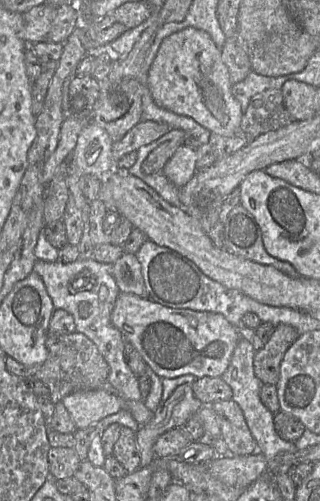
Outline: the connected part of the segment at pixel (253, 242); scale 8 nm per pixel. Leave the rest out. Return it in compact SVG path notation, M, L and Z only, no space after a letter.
M241 205L235 206L224 222L224 240L227 250L236 256L272 266L292 278L300 277L291 264L266 252L255 218Z

